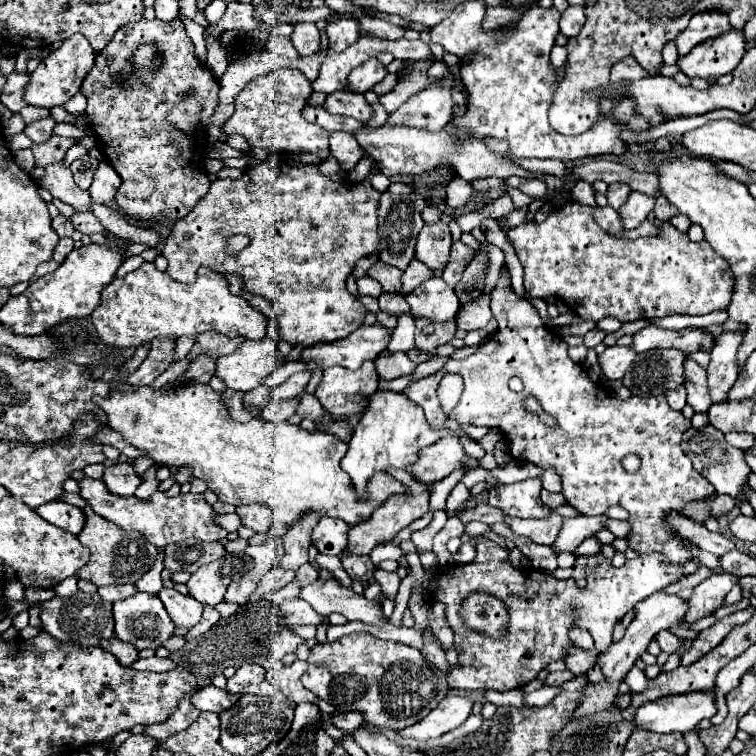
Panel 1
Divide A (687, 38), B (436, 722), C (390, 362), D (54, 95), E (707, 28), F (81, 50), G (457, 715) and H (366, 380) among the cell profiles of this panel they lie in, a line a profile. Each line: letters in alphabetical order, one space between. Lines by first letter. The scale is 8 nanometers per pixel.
A E
B G
C
D F
H

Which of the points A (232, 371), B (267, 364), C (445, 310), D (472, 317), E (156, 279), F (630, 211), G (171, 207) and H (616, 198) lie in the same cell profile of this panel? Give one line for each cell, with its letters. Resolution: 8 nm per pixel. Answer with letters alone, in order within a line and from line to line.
A B
C
D
E
F
G
H

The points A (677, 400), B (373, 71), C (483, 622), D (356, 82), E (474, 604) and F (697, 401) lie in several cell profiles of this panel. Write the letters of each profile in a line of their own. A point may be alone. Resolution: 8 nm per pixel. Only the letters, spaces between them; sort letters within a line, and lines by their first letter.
A
B D
C E
F

